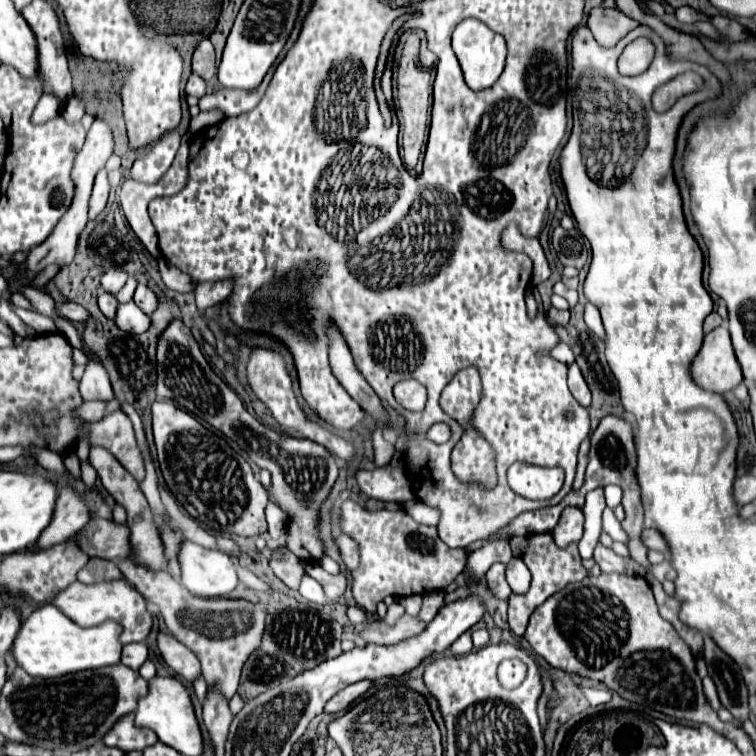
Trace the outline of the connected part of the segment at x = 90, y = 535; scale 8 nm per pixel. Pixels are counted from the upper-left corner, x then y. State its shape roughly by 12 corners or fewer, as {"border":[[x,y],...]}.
{"border":[[91,520],[77,534],[89,556],[133,556],[127,524]]}

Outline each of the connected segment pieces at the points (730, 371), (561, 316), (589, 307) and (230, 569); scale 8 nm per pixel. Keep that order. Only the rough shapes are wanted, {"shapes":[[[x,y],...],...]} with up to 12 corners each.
{"shapes":[[[729,330],[705,334],[693,380],[725,394],[743,382]],[[551,308],[547,314],[549,324],[567,324],[569,312]],[[585,304],[585,324],[605,338],[601,316],[595,304]],[[185,540],[181,584],[197,596],[227,596],[237,568],[221,550]]]}

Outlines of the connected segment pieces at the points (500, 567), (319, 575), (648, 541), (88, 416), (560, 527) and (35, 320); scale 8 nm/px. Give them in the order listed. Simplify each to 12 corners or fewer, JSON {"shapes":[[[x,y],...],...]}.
{"shapes":[[[505,564],[487,570],[489,588],[497,598],[509,598],[511,588],[505,580]],[[317,562],[305,572],[323,586],[327,600],[335,602],[347,588],[343,574],[331,576]],[[651,530],[641,532],[641,542],[649,550],[665,554],[665,540]],[[119,400],[83,402],[79,416],[97,422],[119,410]],[[567,506],[553,530],[559,548],[583,536],[583,512]],[[11,298],[7,304],[27,326],[39,334],[57,332],[53,318],[35,314],[15,306]]]}

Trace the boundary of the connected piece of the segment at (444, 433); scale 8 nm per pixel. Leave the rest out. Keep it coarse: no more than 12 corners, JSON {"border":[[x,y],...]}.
{"border":[[433,424],[425,438],[441,444],[449,438],[447,424]]}

